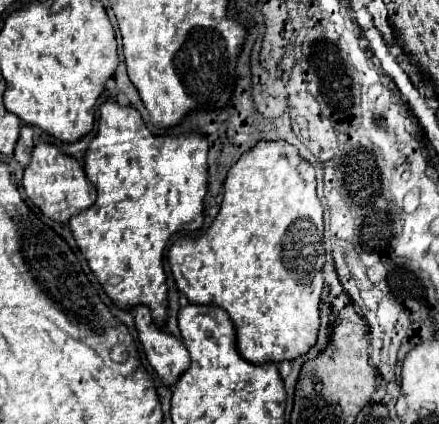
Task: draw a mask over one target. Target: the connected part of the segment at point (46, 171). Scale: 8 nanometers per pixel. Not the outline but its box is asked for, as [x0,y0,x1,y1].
[22,140,96,222]

